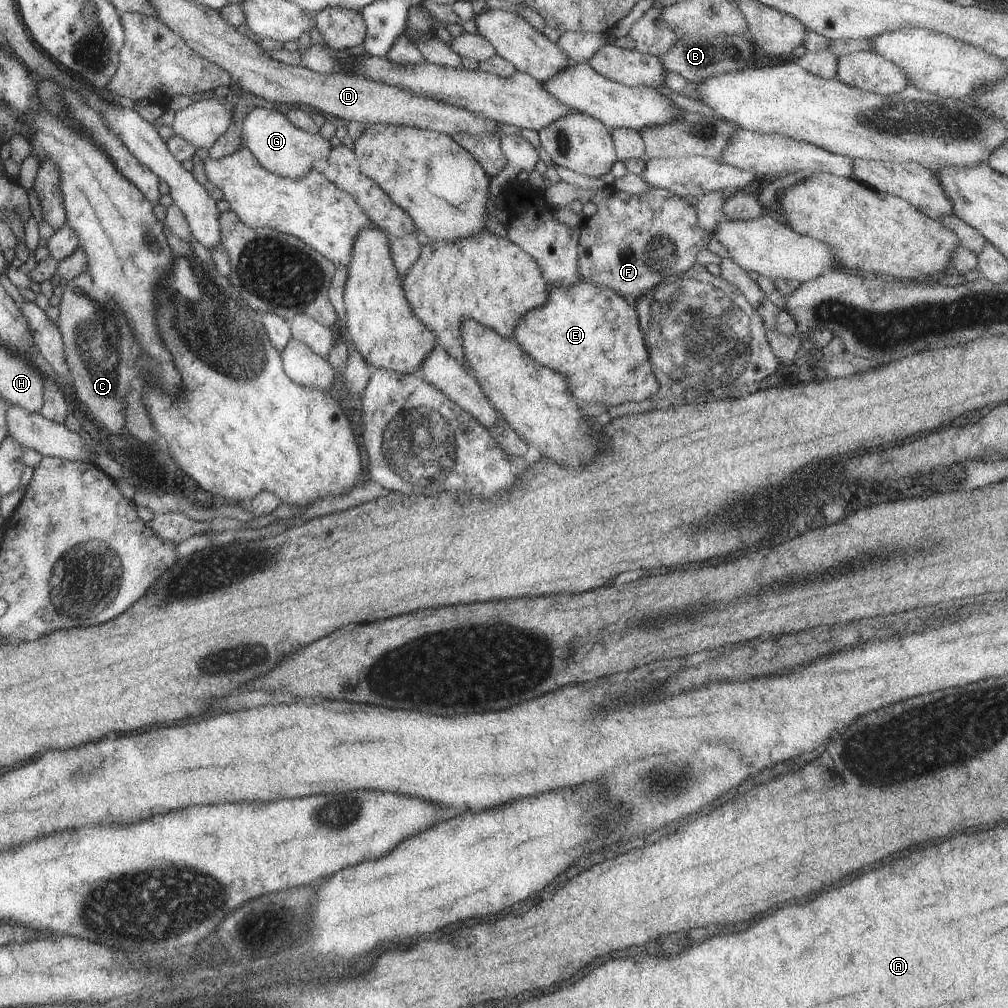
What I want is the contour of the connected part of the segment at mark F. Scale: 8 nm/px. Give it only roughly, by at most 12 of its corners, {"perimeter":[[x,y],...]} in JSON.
{"perimeter":[[564,181],[558,207],[597,211],[578,272],[633,305],[681,275],[712,236],[697,206],[653,188],[626,194]]}

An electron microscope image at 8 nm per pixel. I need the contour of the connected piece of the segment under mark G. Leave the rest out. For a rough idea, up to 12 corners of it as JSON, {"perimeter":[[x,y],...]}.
{"perimeter":[[251,107],[244,146],[268,172],[306,176],[333,146],[285,113]]}

